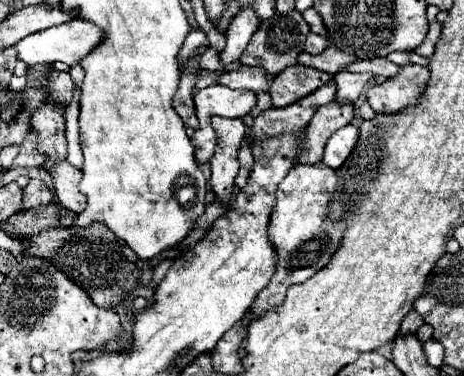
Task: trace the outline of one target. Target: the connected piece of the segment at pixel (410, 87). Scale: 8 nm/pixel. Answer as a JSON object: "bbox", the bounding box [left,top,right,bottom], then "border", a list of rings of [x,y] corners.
{"bbox":[367,63,427,113],"border":[[[413,63],[401,65],[401,71],[395,77],[369,87],[367,101],[379,113],[397,113],[403,107],[415,103],[415,99],[423,93],[427,79],[427,67]]]}

